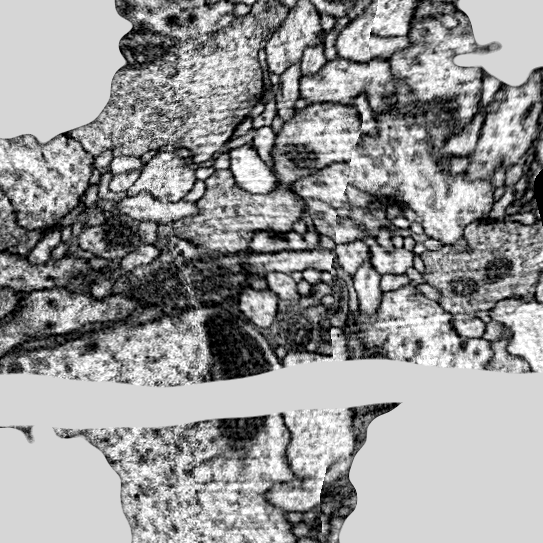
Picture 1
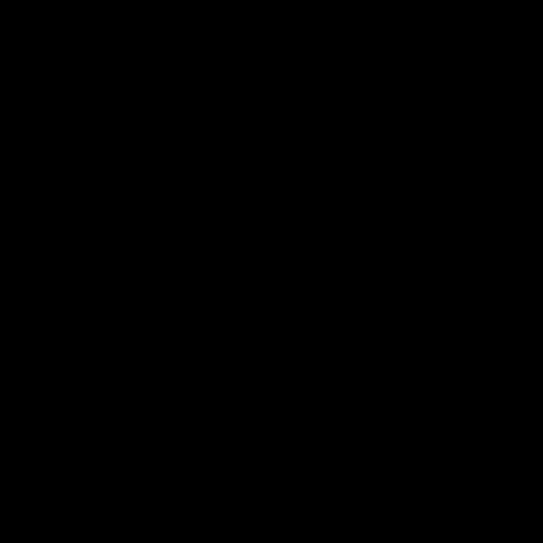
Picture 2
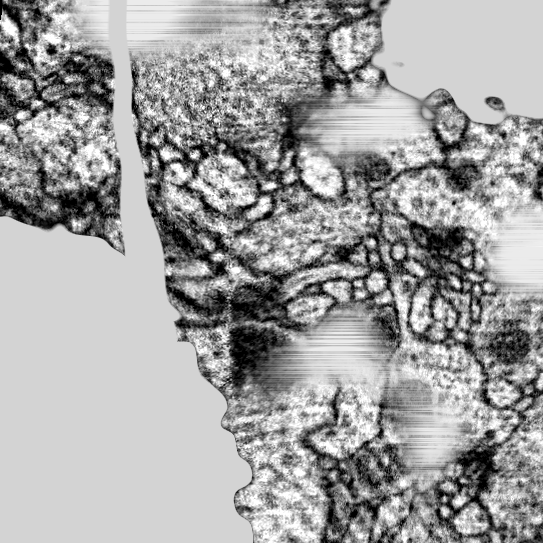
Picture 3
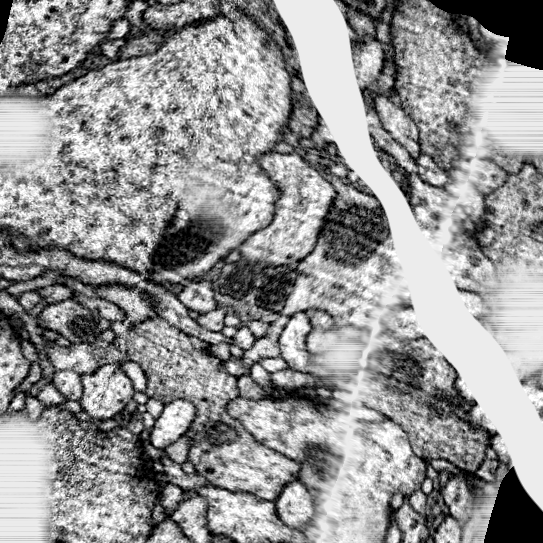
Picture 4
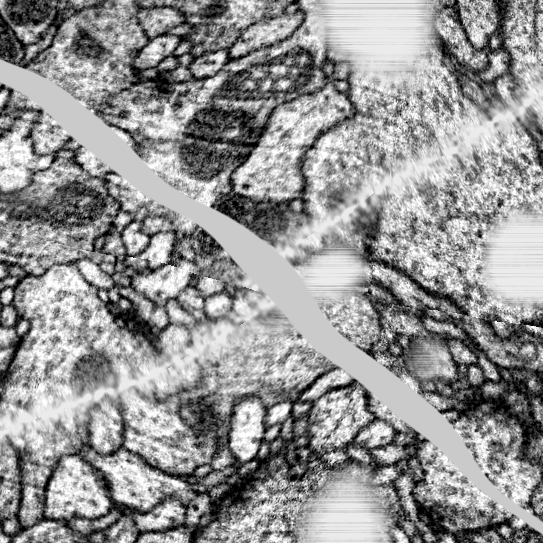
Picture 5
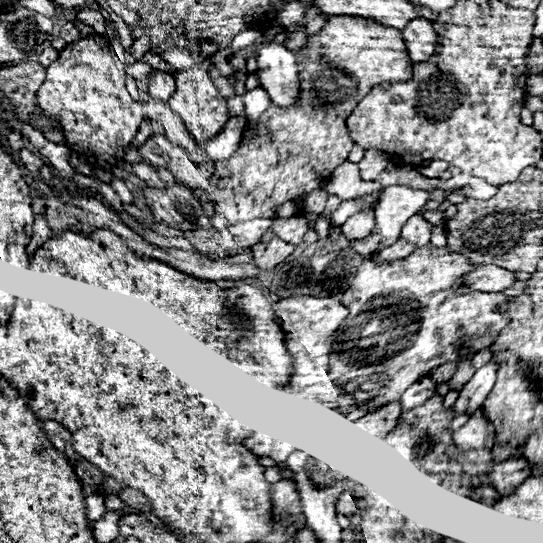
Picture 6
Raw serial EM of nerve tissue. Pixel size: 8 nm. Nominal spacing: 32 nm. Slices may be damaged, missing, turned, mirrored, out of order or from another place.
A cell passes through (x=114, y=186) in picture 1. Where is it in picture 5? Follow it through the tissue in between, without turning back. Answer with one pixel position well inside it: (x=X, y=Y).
(x=373, y=435)

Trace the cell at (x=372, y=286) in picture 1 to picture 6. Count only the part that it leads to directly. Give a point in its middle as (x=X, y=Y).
(x=396, y=205)

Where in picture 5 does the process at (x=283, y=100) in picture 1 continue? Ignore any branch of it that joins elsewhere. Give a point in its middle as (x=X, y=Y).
(x=169, y=513)

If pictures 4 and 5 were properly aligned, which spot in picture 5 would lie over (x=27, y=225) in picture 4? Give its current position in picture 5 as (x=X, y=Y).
(x=483, y=292)

